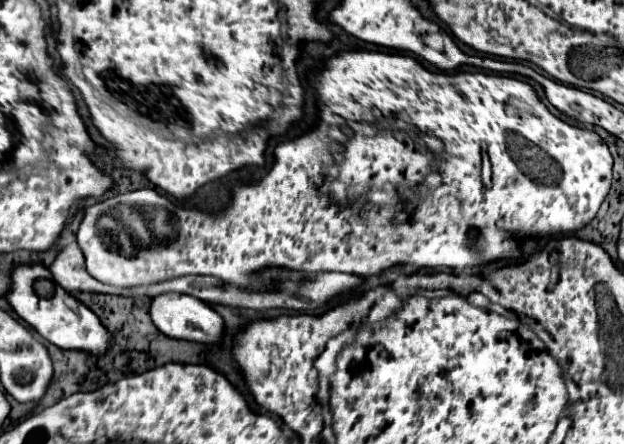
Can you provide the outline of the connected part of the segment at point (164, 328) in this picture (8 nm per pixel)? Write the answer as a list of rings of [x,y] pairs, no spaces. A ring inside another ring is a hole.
[[[162,293],[152,299],[150,305],[150,317],[152,323],[168,337],[174,339],[186,339],[196,343],[216,343],[222,337],[224,321],[222,317],[206,303],[190,297],[190,295],[176,295],[176,293]]]

